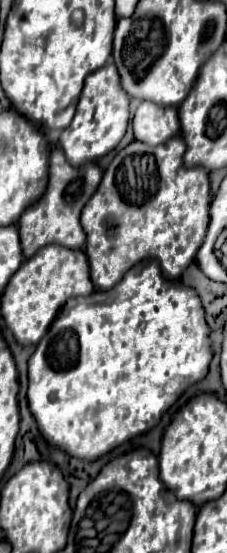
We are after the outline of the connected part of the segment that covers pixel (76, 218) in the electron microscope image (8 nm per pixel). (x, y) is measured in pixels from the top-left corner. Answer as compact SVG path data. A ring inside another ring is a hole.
M52 148L50 152L50 182L44 192L44 196L30 206L20 222L20 244L24 258L32 258L40 248L48 244L58 244L66 248L82 248L86 242L86 234L80 226L80 214L90 196L96 192L98 184L102 180L102 170L90 162L90 166L82 166L82 170L74 170L70 162L66 162L66 156L60 148Z

